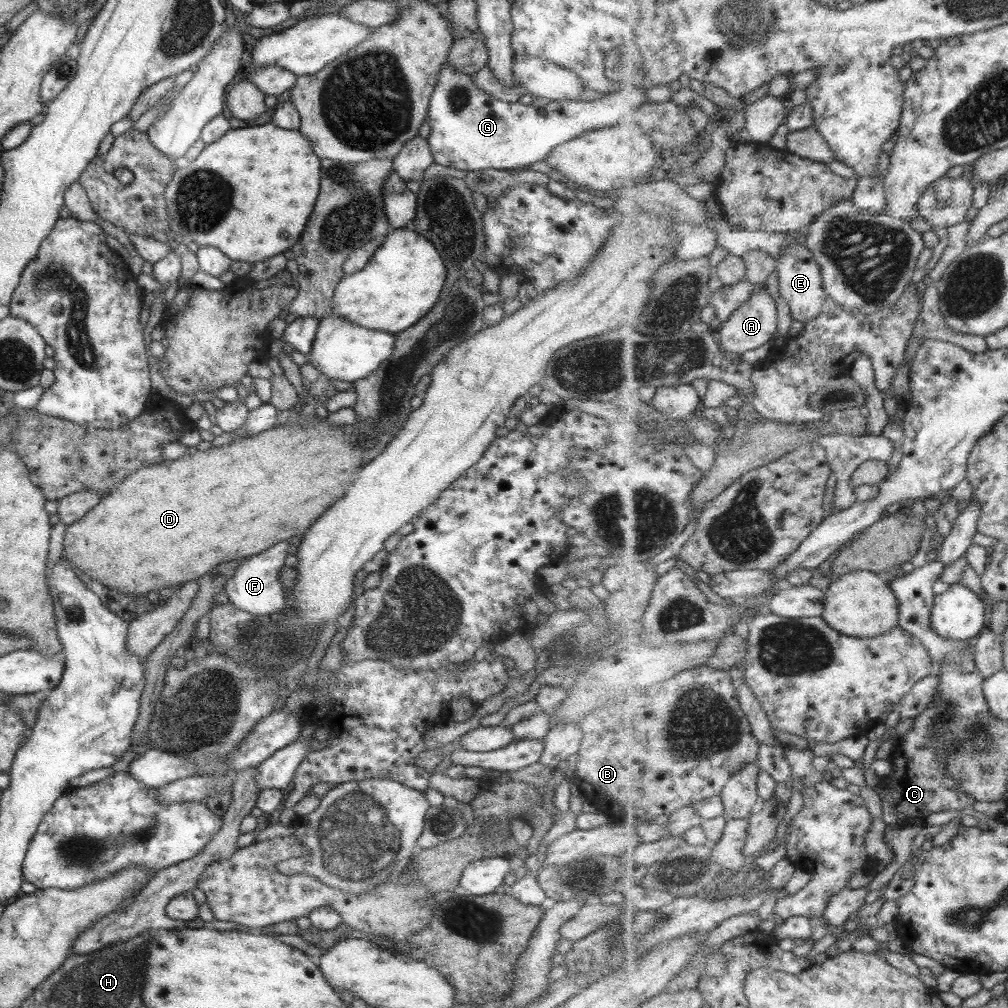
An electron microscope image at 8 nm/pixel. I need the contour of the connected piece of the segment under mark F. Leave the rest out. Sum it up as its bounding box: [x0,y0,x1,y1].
[222,541,289,616]

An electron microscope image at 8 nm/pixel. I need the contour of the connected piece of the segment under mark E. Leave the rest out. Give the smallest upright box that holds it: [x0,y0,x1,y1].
[777,234,829,322]

